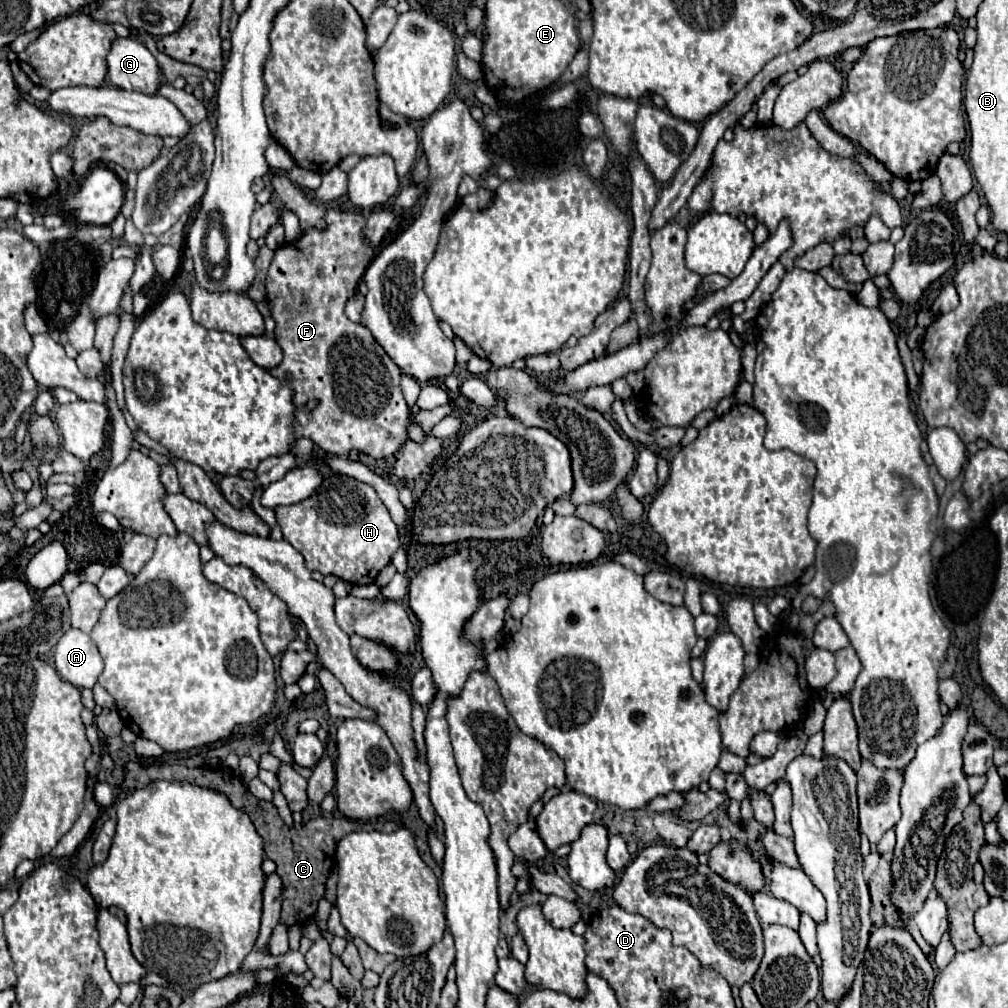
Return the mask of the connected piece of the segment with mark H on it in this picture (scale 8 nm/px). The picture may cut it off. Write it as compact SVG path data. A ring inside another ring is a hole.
M329 473L329 481L323 483L323 503L321 503L319 493L313 493L311 497L299 501L295 505L277 507L275 515L277 515L277 523L283 531L283 539L287 543L291 543L305 557L307 569L319 571L323 575L335 575L335 577L349 581L353 585L375 583L377 573L385 565L391 563L393 553L401 547L397 525L393 523L383 501L377 497L375 489L367 483L361 483L353 477L349 477L349 475Z

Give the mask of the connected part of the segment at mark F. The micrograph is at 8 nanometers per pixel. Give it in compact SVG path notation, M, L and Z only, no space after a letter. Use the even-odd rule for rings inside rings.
M327 209L325 221L327 229L305 231L297 241L281 245L271 261L265 281L267 301L277 323L275 337L285 357L281 365L269 373L295 391L297 437L309 437L317 447L331 455L347 455L355 449L373 459L385 459L395 455L407 441L405 423L409 407L399 385L401 369L373 339L367 327L349 321L345 315L345 303L357 293L357 283L371 263L375 249L361 237L361 229L365 227L363 215ZM307 401L317 401L315 409L307 409Z

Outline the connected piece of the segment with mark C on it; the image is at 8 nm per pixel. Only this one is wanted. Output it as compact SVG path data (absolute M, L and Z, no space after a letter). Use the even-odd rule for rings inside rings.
M127 763L125 769L127 769L125 779L123 779L125 789L143 787L153 779L167 779L167 781L185 779L185 781L191 781L195 785L209 787L209 789L215 789L219 793L225 793L237 809L243 809L249 815L249 819L253 821L257 833L265 841L267 859L271 859L277 865L277 875L281 877L281 883L283 883L283 889L281 889L281 897L283 897L281 923L291 927L295 923L305 923L307 919L311 919L317 913L317 903L325 895L327 875L329 875L329 871L333 867L333 853L337 849L337 841L341 837L345 837L347 833L357 829L353 821L343 819L343 827L339 827L335 823L335 819L319 817L319 819L313 819L313 821L305 823L301 829L287 827L283 823L283 819L277 815L277 811L271 809L273 803L255 799L251 795L251 791L243 785L243 781L235 773L231 773L231 771L223 769L223 767L193 767L193 769L189 769L185 765L167 765L167 767L147 767L147 769L139 767L139 771L137 771L137 769L133 769L133 763Z

